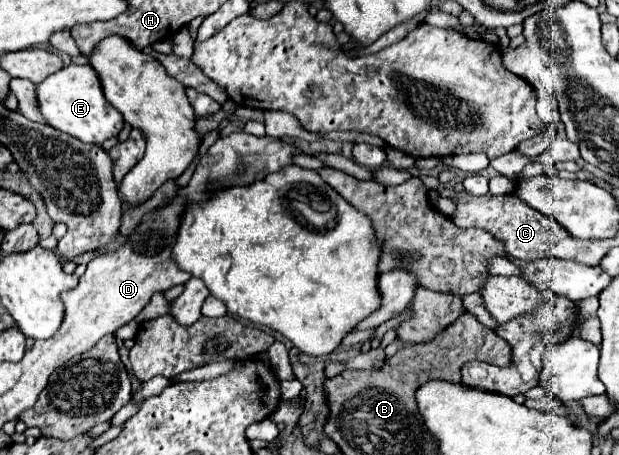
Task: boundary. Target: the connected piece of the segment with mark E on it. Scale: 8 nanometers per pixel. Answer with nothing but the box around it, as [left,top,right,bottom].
[36,65,124,145]

